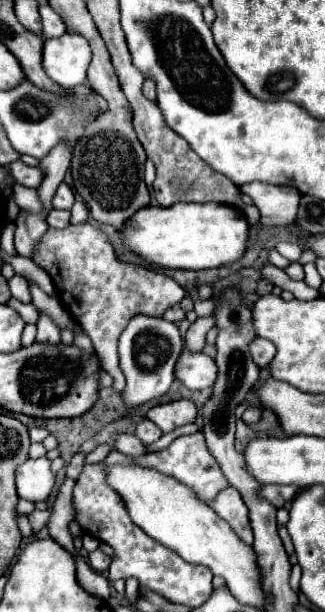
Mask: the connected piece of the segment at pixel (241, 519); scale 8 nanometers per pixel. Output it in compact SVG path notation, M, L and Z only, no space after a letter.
M232 486L222 490L216 500L210 504L214 508L214 512L224 518L234 532L248 544L252 544L252 528L250 528L250 520L248 520L248 508L240 496L240 492L236 492Z

